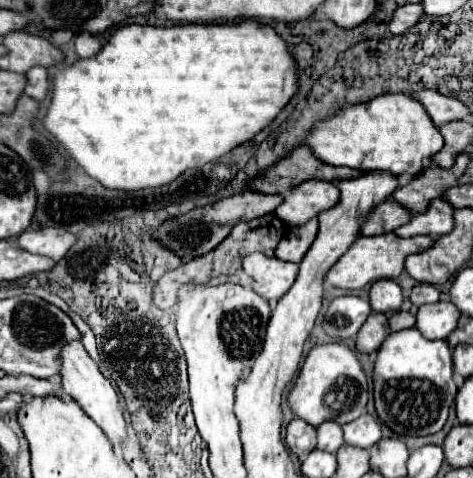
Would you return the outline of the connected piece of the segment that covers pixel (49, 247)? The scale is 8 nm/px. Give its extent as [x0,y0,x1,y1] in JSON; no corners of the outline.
[17,228,77,260]

